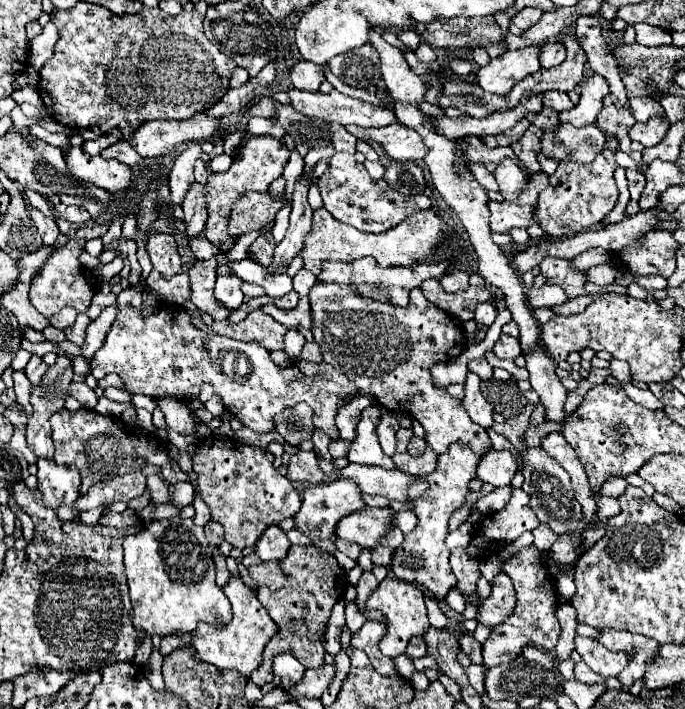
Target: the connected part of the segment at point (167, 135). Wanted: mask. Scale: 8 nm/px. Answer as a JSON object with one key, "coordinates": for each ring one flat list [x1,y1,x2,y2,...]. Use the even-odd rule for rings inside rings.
{"coordinates":[[196,112,188,120,148,120,136,130,132,146,144,158,158,158,184,142,210,140,218,130,220,118,212,118,204,112]]}

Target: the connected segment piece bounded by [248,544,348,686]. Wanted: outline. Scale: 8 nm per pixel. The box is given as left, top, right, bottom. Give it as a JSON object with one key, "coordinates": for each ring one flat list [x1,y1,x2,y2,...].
{"coordinates":[[290,546,288,554,280,562,262,562,258,566,250,566,248,574,256,582,258,598,262,606,268,610,270,618,278,624,278,634,266,644,262,654,262,664,250,678,264,686,272,680,272,662,278,654,290,652,294,654,306,668,324,666,324,634,328,628,332,606,342,598,342,592,348,584,346,572,338,566,332,552,324,552,322,548,310,546]]}

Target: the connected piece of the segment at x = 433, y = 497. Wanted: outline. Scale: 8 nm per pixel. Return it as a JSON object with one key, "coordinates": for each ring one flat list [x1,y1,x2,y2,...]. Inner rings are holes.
{"coordinates":[[450,446,448,452,438,456,436,470,426,476,430,490,424,494,424,498,416,498,414,504,414,514,418,516,420,524,414,532,410,532,404,540,404,544,394,552,392,558,392,572,396,578,406,580,406,582,416,582,428,588,434,596,444,598,450,588,456,586,456,576,450,570,448,562,448,548,444,544,446,534,448,534,448,520,450,516,466,502,466,496,470,492,468,484,470,480,476,478,476,466,480,462,480,456,472,454,468,446]]}

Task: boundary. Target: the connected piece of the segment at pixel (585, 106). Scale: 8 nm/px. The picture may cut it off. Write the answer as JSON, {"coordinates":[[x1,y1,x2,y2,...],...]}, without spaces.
{"coordinates":[[592,74,580,86,580,102,572,110,560,112,560,122,570,122,576,128,594,124,598,112,602,110,602,100,606,94,610,94,606,78,600,74]]}

